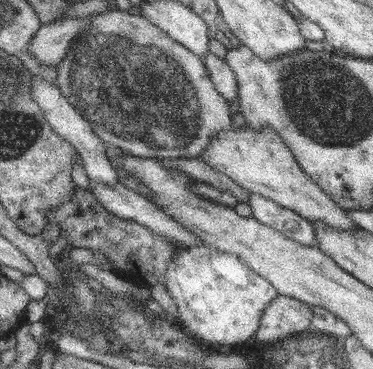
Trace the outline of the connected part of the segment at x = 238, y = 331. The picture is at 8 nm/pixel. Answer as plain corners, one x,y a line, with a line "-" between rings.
207,245
177,250
160,280
181,316
179,326
199,341
235,345
246,342
259,328
263,311
277,291
236,255

